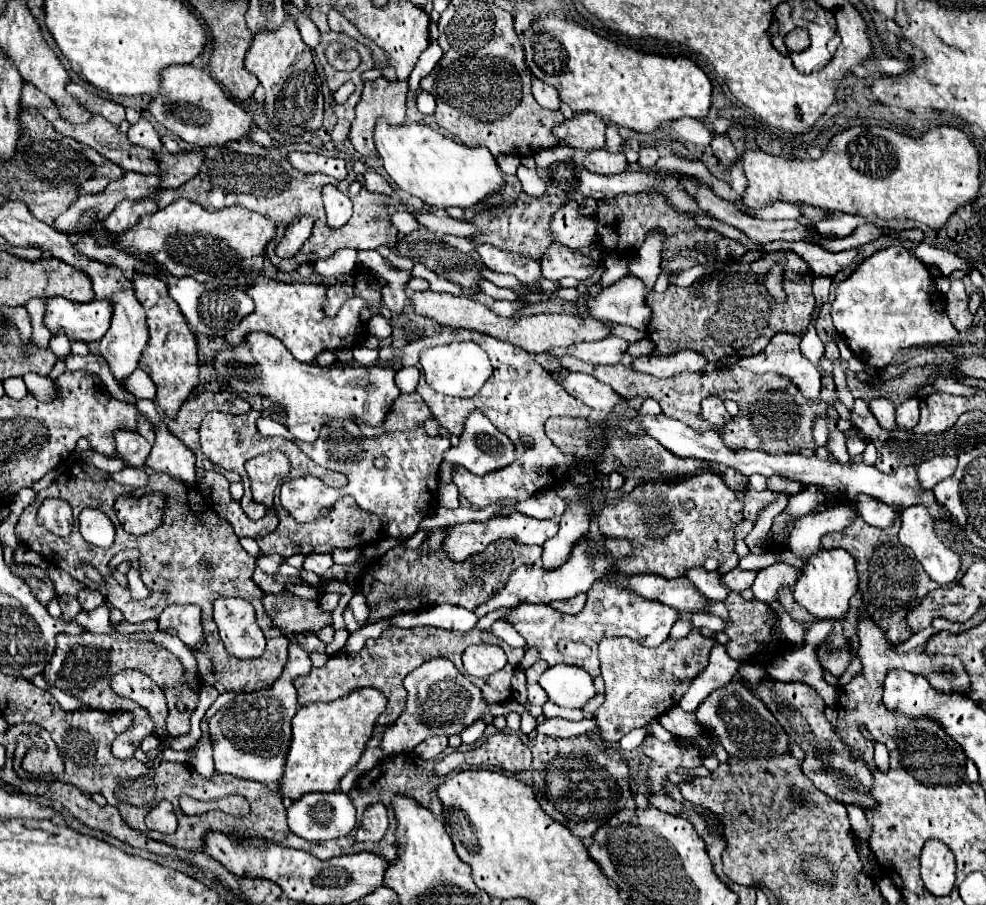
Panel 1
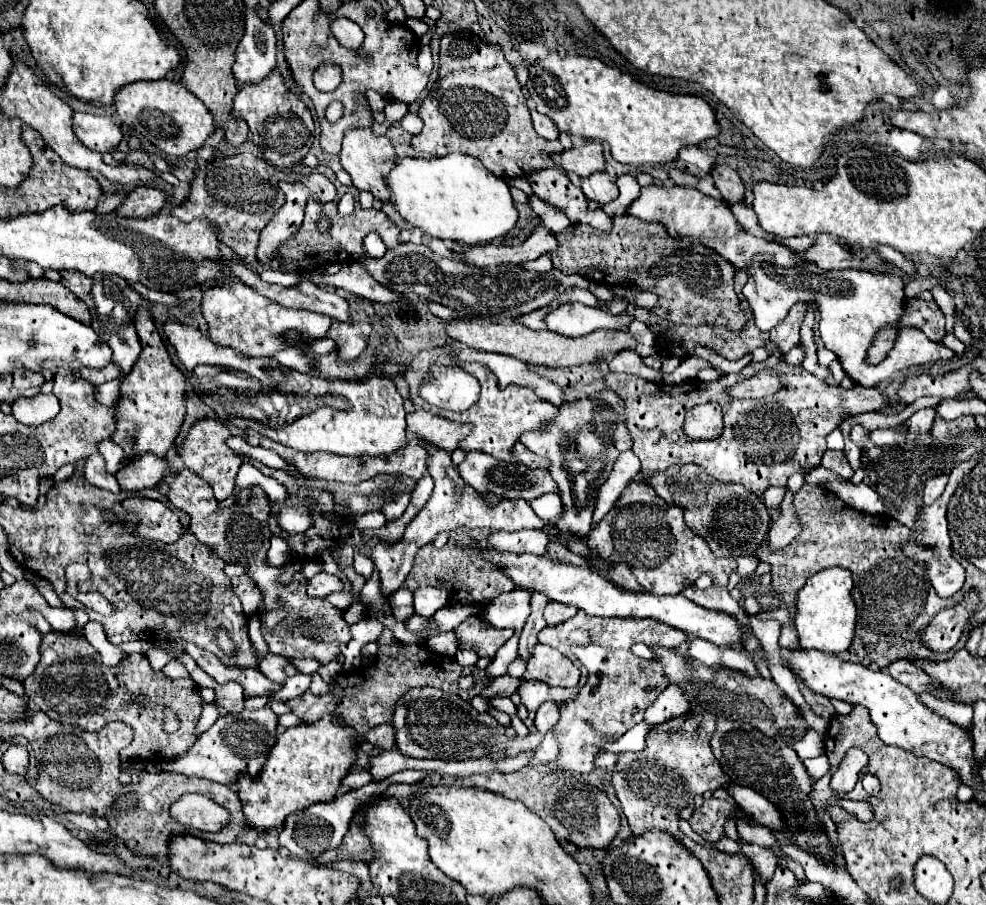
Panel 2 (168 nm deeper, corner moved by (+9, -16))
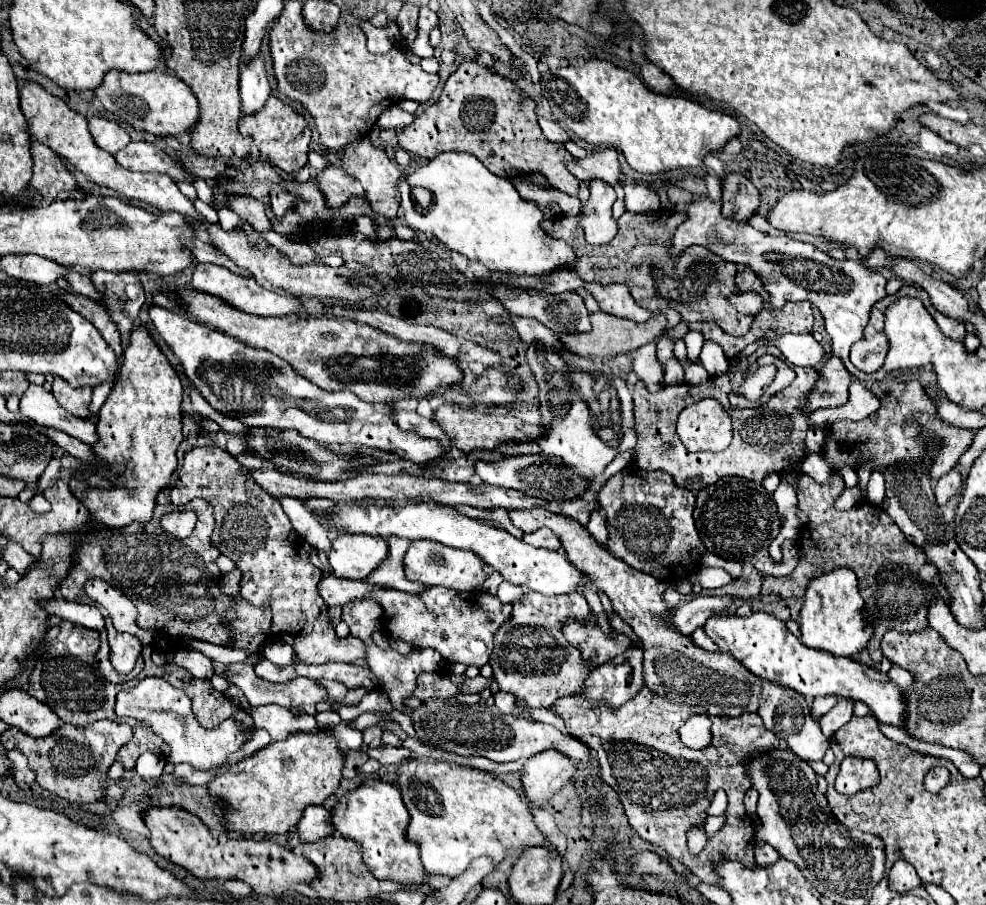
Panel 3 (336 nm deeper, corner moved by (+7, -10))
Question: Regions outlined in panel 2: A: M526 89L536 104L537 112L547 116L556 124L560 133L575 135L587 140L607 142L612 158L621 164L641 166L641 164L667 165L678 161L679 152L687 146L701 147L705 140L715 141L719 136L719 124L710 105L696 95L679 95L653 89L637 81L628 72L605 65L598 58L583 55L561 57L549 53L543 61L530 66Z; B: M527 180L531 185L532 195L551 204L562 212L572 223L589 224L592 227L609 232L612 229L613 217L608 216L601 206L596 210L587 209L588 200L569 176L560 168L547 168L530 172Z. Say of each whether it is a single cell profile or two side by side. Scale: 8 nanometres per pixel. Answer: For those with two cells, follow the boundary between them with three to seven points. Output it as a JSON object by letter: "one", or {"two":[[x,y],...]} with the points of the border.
{"A":"one","B":"one"}

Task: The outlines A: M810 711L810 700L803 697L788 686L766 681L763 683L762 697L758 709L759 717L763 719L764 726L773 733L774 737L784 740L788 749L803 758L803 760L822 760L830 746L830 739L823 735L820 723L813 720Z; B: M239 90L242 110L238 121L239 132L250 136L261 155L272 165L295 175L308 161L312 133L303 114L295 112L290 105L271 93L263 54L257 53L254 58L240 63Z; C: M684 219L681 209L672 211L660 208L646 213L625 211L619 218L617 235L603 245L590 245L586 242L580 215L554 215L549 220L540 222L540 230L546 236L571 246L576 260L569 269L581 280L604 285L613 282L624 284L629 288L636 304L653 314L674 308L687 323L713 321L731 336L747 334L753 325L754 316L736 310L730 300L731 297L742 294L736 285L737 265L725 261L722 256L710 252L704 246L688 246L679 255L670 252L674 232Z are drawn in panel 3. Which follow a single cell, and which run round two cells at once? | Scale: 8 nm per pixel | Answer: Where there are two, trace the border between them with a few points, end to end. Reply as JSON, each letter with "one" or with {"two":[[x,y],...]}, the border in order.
{"A":"one","B":{"two":[[271,93],[263,105],[255,112],[242,115]]},"C":"one"}

